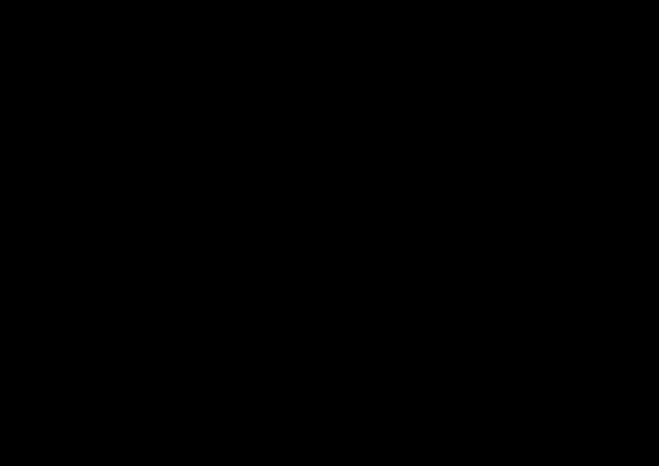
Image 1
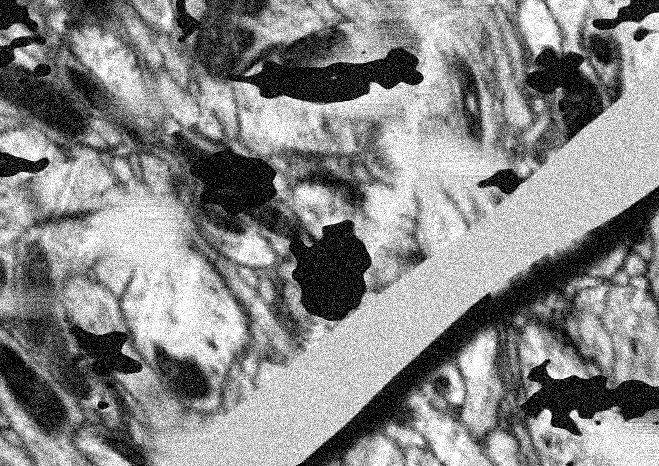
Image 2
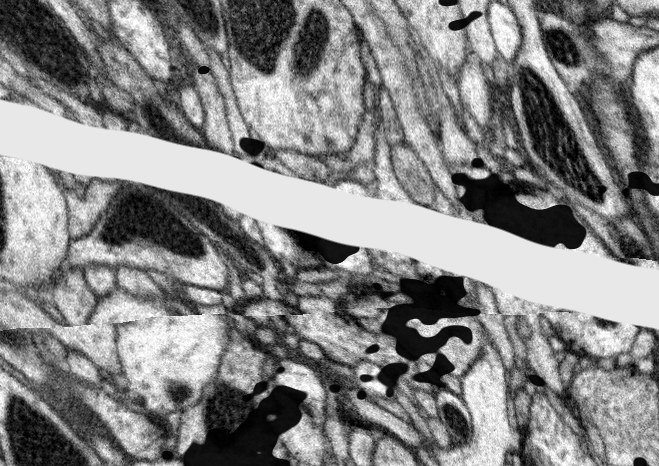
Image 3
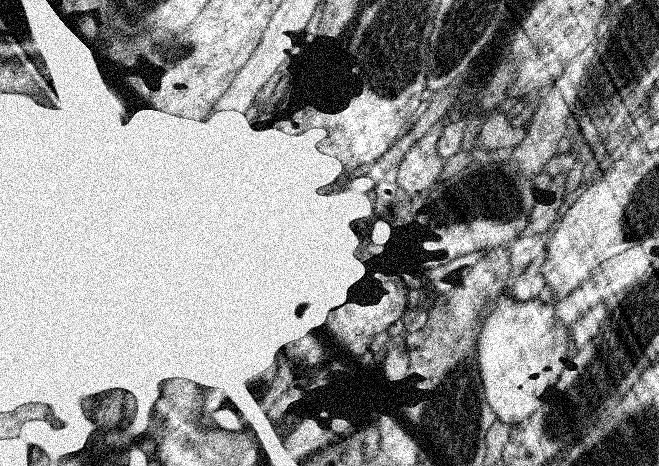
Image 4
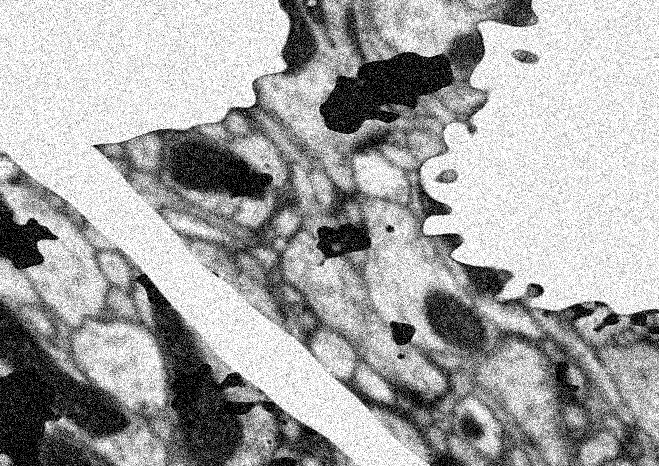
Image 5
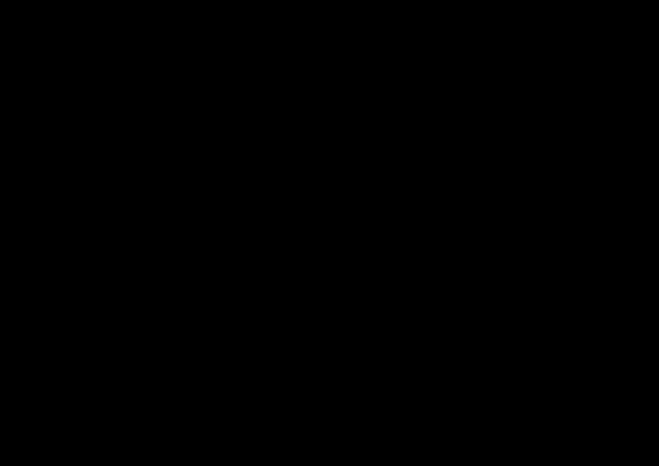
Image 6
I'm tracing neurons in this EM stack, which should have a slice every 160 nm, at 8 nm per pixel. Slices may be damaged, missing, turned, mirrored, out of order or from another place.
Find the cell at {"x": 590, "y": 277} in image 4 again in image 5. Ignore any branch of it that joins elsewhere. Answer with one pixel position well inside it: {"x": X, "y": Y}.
{"x": 4, "y": 277}

